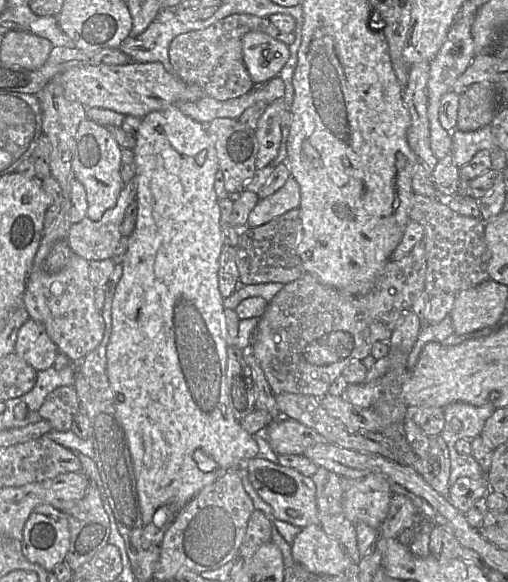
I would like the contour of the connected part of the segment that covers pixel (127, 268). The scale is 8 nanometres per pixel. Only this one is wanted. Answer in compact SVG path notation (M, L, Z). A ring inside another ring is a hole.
M176 105L162 111L153 111L141 119L136 145L133 149L136 164L138 205L134 231L129 236L129 246L123 262L123 274L117 285L112 303L112 332L106 348L106 373L114 394L116 415L124 429L133 463L138 497L144 526L151 523L156 511L167 507L167 524L196 497L203 488L224 476L232 466L245 465L257 456L259 448L253 437L245 431L232 412L227 396L226 368L227 347L225 342L225 306L219 289L220 256L224 244L219 198L215 191L215 176L219 168L214 137L202 124L185 115Z

